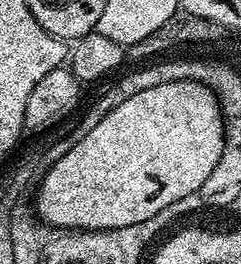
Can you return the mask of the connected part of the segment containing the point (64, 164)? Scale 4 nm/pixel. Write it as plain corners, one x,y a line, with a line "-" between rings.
177,80
145,88
145,92
129,96
129,100
121,100
93,132
78,137
77,144
38,179
34,213
48,226
58,226
61,230
116,230
141,224
141,220
157,216
161,208
169,208
169,204
197,192
209,180
209,172
217,168
217,160
221,160
225,123
211,87
198,81

